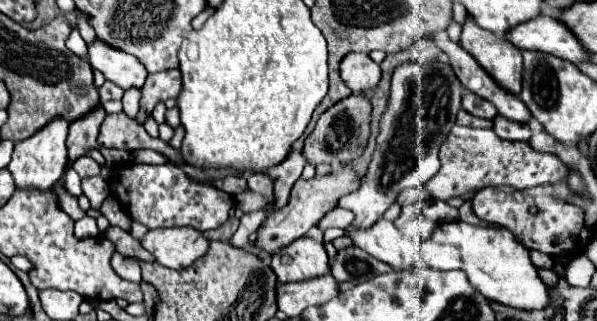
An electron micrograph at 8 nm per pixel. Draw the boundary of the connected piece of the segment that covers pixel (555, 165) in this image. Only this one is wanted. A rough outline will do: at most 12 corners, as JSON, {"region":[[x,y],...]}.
{"region":[[455,125],[433,199],[487,185],[557,183],[567,167],[529,143]]}

